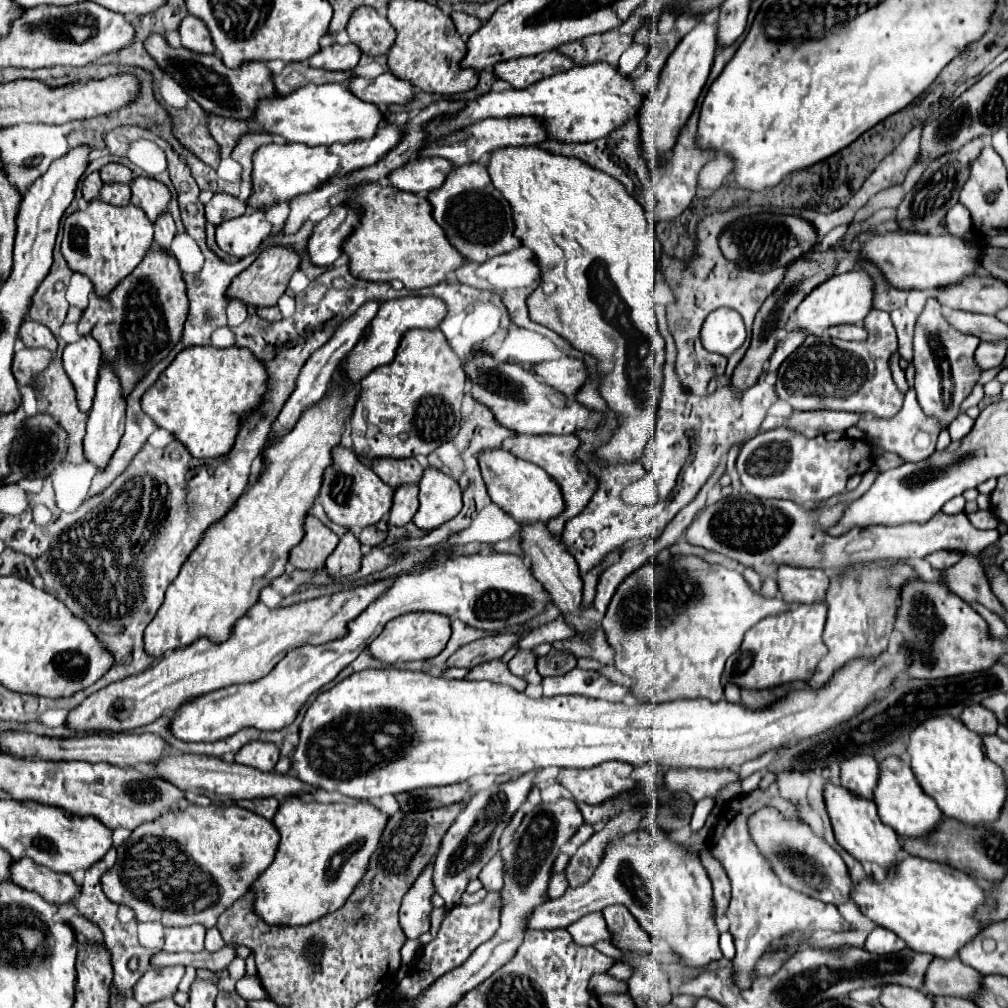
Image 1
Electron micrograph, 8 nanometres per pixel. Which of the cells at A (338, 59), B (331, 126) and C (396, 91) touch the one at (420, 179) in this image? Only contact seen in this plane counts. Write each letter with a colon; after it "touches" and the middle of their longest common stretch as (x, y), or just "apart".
A: apart
B: apart
C: apart

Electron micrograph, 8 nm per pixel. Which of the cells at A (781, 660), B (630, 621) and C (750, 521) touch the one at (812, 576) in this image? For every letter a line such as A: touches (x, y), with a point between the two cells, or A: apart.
A: touches (808, 604)
B: touches (785, 599)
C: touches (796, 566)

